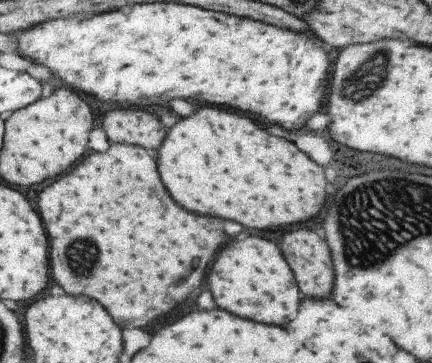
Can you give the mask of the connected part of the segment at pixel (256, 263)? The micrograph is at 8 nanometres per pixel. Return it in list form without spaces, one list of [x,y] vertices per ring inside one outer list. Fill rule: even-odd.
[[[255,234],[231,242],[219,255],[207,279],[217,304],[229,312],[235,312],[237,316],[267,324],[285,326],[291,322],[299,310],[301,290],[294,269],[281,252],[275,242],[261,236],[257,238]]]

